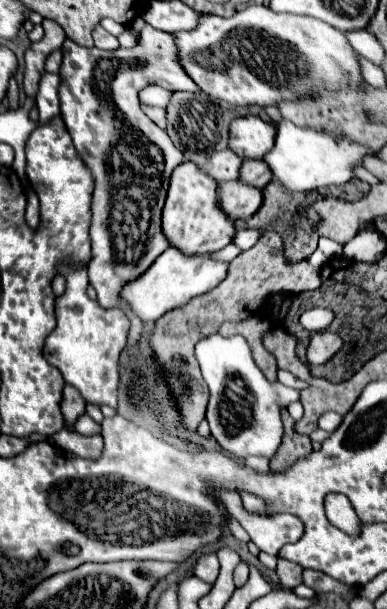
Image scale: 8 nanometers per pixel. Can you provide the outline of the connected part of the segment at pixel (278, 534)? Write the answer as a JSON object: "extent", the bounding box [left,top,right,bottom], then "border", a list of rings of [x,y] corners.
{"extent":[217,490,304,556],"border":[[[219,490],[217,496],[225,504],[227,511],[244,526],[244,530],[250,534],[252,542],[260,550],[264,550],[272,556],[276,556],[284,544],[296,542],[304,534],[304,524],[298,516],[292,516],[292,514],[254,516],[244,510],[238,492]]]}

